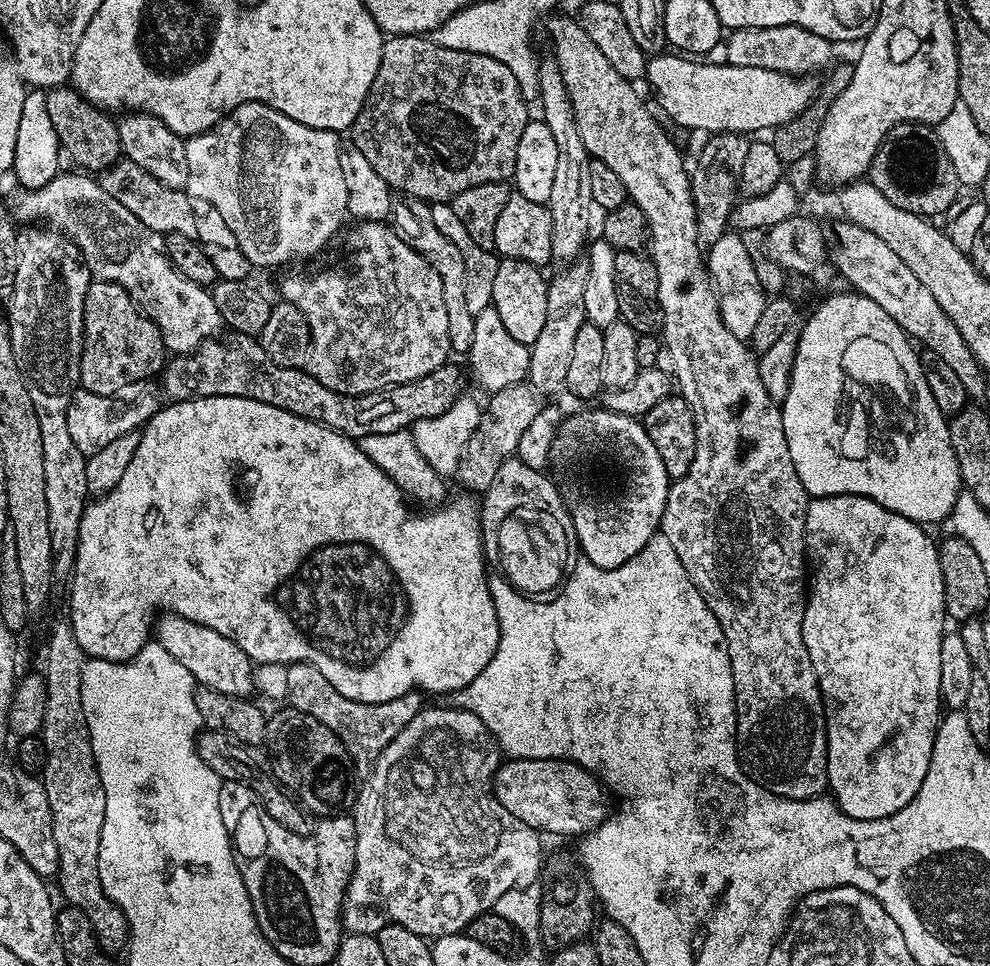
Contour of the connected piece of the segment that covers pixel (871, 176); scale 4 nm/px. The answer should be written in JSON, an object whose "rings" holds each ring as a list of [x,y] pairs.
{"rings":[[[900,124],[890,130],[878,154],[874,154],[866,176],[873,186],[882,190],[889,202],[898,206],[898,210],[925,218],[942,215],[962,191],[958,174],[954,174],[954,165],[950,163],[946,150],[942,150],[942,142],[926,124]]]}

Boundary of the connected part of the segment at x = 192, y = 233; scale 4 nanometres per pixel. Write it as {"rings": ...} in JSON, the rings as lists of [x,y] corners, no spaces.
{"rings":[[[121,158],[104,171],[98,183],[102,190],[106,190],[106,194],[110,194],[110,198],[118,198],[118,202],[122,202],[122,206],[126,206],[126,210],[130,210],[138,222],[150,226],[150,230],[161,234],[186,234],[186,238],[197,239],[193,201],[181,189],[162,186],[162,182],[146,174],[142,166],[134,166],[134,162]]]}

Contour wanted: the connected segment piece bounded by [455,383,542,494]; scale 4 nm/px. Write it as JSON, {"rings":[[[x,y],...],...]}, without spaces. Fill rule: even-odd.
{"rings":[[[527,383],[515,384],[501,392],[495,392],[489,400],[492,400],[480,413],[480,421],[478,422],[478,430],[474,430],[474,434],[470,438],[470,442],[466,446],[463,458],[460,459],[460,465],[456,467],[455,479],[460,480],[461,489],[467,490],[472,494],[482,494],[490,486],[490,482],[494,482],[494,474],[498,474],[498,468],[502,466],[502,462],[513,459],[516,456],[516,447],[522,434],[530,427],[530,422],[534,422],[536,415],[540,413],[542,404],[538,399],[537,393],[533,391]]]}

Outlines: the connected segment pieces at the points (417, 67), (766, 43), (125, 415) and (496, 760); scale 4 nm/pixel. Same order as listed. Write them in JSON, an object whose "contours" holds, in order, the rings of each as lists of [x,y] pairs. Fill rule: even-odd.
{"contours":[[[[427,35],[388,36],[382,46],[382,58],[378,62],[378,74],[370,86],[364,99],[362,110],[358,110],[358,118],[350,129],[351,147],[362,150],[362,155],[370,161],[370,166],[382,174],[388,187],[405,196],[413,196],[429,205],[451,202],[462,190],[470,190],[470,186],[482,186],[486,182],[499,184],[512,180],[514,162],[518,158],[518,138],[522,138],[522,130],[526,130],[530,119],[529,101],[525,100],[518,86],[518,78],[510,74],[510,66],[498,62],[498,58],[490,58],[486,54],[470,54],[466,50],[450,50],[437,44],[435,39]]],[[[802,26],[738,28],[729,36],[732,37],[727,37],[726,54],[728,63],[734,66],[754,66],[762,70],[784,72],[787,76],[804,78],[812,74],[808,72],[820,72],[833,63],[833,41],[822,38]]],[[[140,380],[137,384],[126,386],[122,398],[119,395],[96,396],[85,388],[77,387],[66,414],[66,426],[70,438],[74,438],[74,446],[78,446],[78,450],[82,450],[85,457],[90,457],[109,445],[114,438],[127,432],[135,432],[141,426],[147,425],[148,419],[162,407],[161,393],[157,385],[156,388],[154,385],[152,380]]],[[[459,706],[451,707],[425,707],[420,711],[400,731],[398,738],[394,738],[394,742],[390,742],[390,746],[382,750],[370,775],[359,785],[358,795],[350,812],[356,824],[356,869],[352,871],[348,890],[344,893],[342,928],[345,933],[370,935],[382,931],[387,924],[397,924],[406,926],[406,930],[414,930],[414,934],[425,938],[455,936],[463,933],[467,929],[464,927],[471,920],[478,919],[488,907],[491,909],[495,906],[498,898],[502,898],[502,894],[515,888],[531,888],[537,883],[536,879],[540,876],[540,863],[544,860],[544,848],[540,845],[541,833],[535,828],[526,826],[526,822],[521,822],[519,818],[514,818],[514,814],[510,814],[510,810],[506,810],[506,806],[498,802],[496,792],[492,788],[493,779],[502,763],[500,746],[490,734],[490,730],[486,730],[480,718]]]]}

